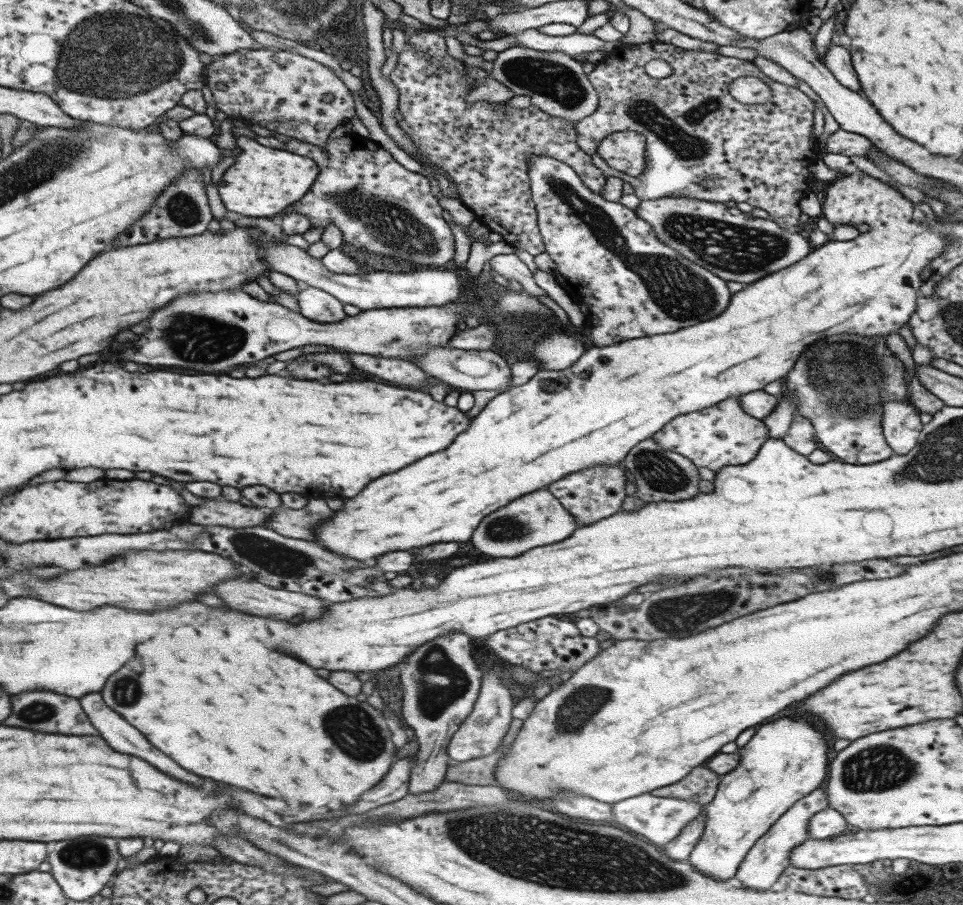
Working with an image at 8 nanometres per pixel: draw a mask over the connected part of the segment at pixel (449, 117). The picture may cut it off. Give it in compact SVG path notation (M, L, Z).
M414 31L414 33L406 39L406 44L408 48L400 52L396 60L396 67L389 75L390 80L392 80L394 86L396 86L396 90L400 92L400 95L398 95L398 113L402 114L402 119L398 120L400 130L414 142L414 146L416 146L424 156L428 156L428 160L430 160L432 164L436 164L436 167L443 168L452 176L454 183L458 186L461 202L464 203L465 206L475 214L476 218L483 222L484 226L487 226L491 232L501 234L503 240L508 242L511 247L514 246L515 249L520 248L520 250L526 250L528 254L532 254L534 257L544 253L544 243L537 223L534 199L532 199L530 175L528 175L528 160L530 160L532 156L550 156L550 158L568 164L568 166L570 166L572 170L575 170L576 174L580 176L580 180L584 182L584 187L587 187L594 194L600 194L606 184L607 176L604 174L604 171L596 167L593 163L592 156L586 154L586 152L578 146L575 124L572 123L572 121L562 119L562 117L552 115L552 113L546 113L538 108L538 106L532 104L524 109L520 109L512 107L512 105L506 107L504 103L489 103L483 100L468 103L468 101L466 101L466 96L468 96L468 93L471 91L470 86L475 79L468 75L468 66L465 63L448 55L446 42L442 36L439 36L438 33L432 33L432 31Z

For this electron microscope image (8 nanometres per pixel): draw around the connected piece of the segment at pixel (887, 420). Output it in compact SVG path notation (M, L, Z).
M909 400L885 404L882 430L894 455L902 456L913 451L922 429L920 412Z

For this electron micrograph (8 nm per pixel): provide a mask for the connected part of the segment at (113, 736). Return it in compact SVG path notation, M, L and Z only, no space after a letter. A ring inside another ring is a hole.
M88 694L88 696L84 696L80 702L82 702L84 712L86 712L88 718L92 720L92 724L100 730L100 736L108 742L110 748L114 748L114 750L118 750L118 752L122 752L122 754L138 756L138 758L150 762L150 764L152 764L154 768L158 768L160 772L164 772L164 774L168 774L168 776L172 776L172 778L176 778L176 780L180 780L180 782L188 782L188 784L192 784L192 786L196 786L196 788L202 786L204 780L202 780L200 776L194 776L194 774L186 772L186 770L180 768L172 758L168 758L168 756L162 754L158 748L154 748L134 726L128 726L128 722L126 722L120 714L116 714L114 710L110 710L110 708L104 704L104 700L100 698L100 694Z

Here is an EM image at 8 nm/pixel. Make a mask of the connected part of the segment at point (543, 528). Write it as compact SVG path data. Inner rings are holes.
M547 489L536 490L532 494L520 496L506 504L504 508L488 514L472 534L472 544L482 554L492 558L514 558L537 546L546 546L566 540L576 528L578 521L566 510L562 503ZM520 522L522 522L522 536L520 536Z

